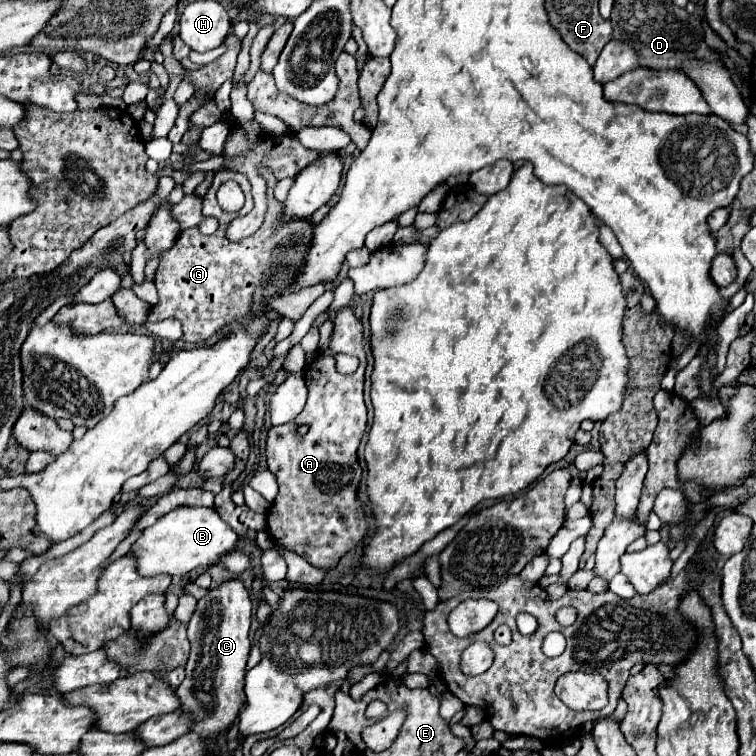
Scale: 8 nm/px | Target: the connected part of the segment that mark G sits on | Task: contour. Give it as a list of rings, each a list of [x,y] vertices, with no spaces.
[[[260,164],[259,169],[267,182],[268,198],[268,210],[262,226],[250,238],[240,242],[230,242],[224,236],[228,222],[236,218],[238,212],[232,214],[224,212],[216,202],[216,192],[224,182],[234,180],[246,194],[248,198],[246,208],[250,208],[250,182],[238,172],[217,171],[214,184],[204,198],[204,216],[214,216],[220,222],[220,226],[210,236],[204,236],[198,230],[184,230],[178,236],[174,248],[160,258],[154,278],[160,302],[150,310],[148,322],[178,318],[184,330],[182,340],[198,344],[208,340],[214,332],[218,332],[226,324],[260,312],[266,306],[264,298],[280,296],[282,292],[288,290],[290,282],[302,268],[314,226],[308,220],[290,222],[290,226],[278,226],[278,214],[282,212],[282,202],[276,202],[272,194],[276,186],[276,178],[266,165]]]

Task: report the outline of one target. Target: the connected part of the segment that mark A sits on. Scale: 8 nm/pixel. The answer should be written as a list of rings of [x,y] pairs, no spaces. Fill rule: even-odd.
[[[350,306],[336,312],[334,320],[334,332],[330,338],[330,350],[326,354],[316,352],[316,358],[304,368],[304,380],[308,386],[308,400],[304,410],[288,424],[274,426],[268,430],[266,440],[266,456],[268,456],[268,468],[278,478],[278,496],[272,502],[272,506],[266,512],[266,530],[272,534],[272,538],[282,544],[288,550],[294,550],[298,556],[308,560],[312,566],[322,570],[332,570],[338,566],[340,558],[350,552],[364,536],[366,536],[366,516],[362,512],[362,504],[356,496],[358,482],[362,476],[362,468],[358,464],[358,446],[366,428],[366,406],[362,398],[364,388],[364,370],[366,370],[366,350],[364,350],[364,328],[360,320],[354,316],[354,310]],[[334,354],[350,354],[360,358],[360,368],[346,376],[340,374],[334,366]],[[298,426],[310,426],[310,430],[300,436],[296,430]]]

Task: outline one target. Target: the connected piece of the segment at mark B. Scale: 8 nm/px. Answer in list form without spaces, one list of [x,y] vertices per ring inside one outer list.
[[[178,508],[164,514],[154,526],[146,528],[132,544],[130,554],[136,556],[136,572],[144,578],[156,574],[186,576],[196,566],[212,566],[220,554],[236,548],[236,532],[218,516],[214,508]]]

